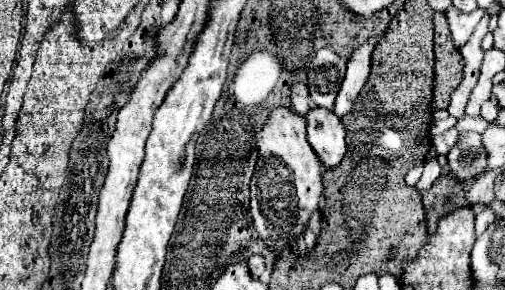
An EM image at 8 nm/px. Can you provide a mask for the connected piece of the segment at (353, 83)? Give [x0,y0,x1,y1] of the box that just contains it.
[334,41,376,117]

